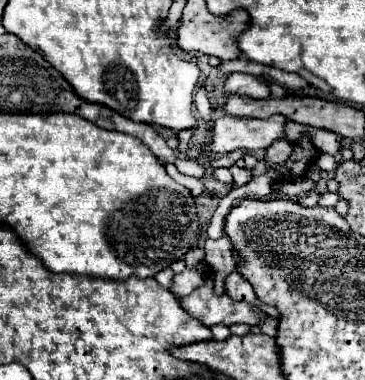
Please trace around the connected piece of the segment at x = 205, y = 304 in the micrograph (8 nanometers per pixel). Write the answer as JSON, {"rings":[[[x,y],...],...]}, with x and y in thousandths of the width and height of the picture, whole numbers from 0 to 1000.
{"rings":[[[584,721],[556,737],[545,758],[534,758],[518,779],[490,784],[501,816],[551,842],[567,863],[589,853],[638,858],[638,853],[682,853],[710,858],[726,837],[726,821],[699,811],[682,795],[644,795],[622,774],[595,779],[584,763]]]}

